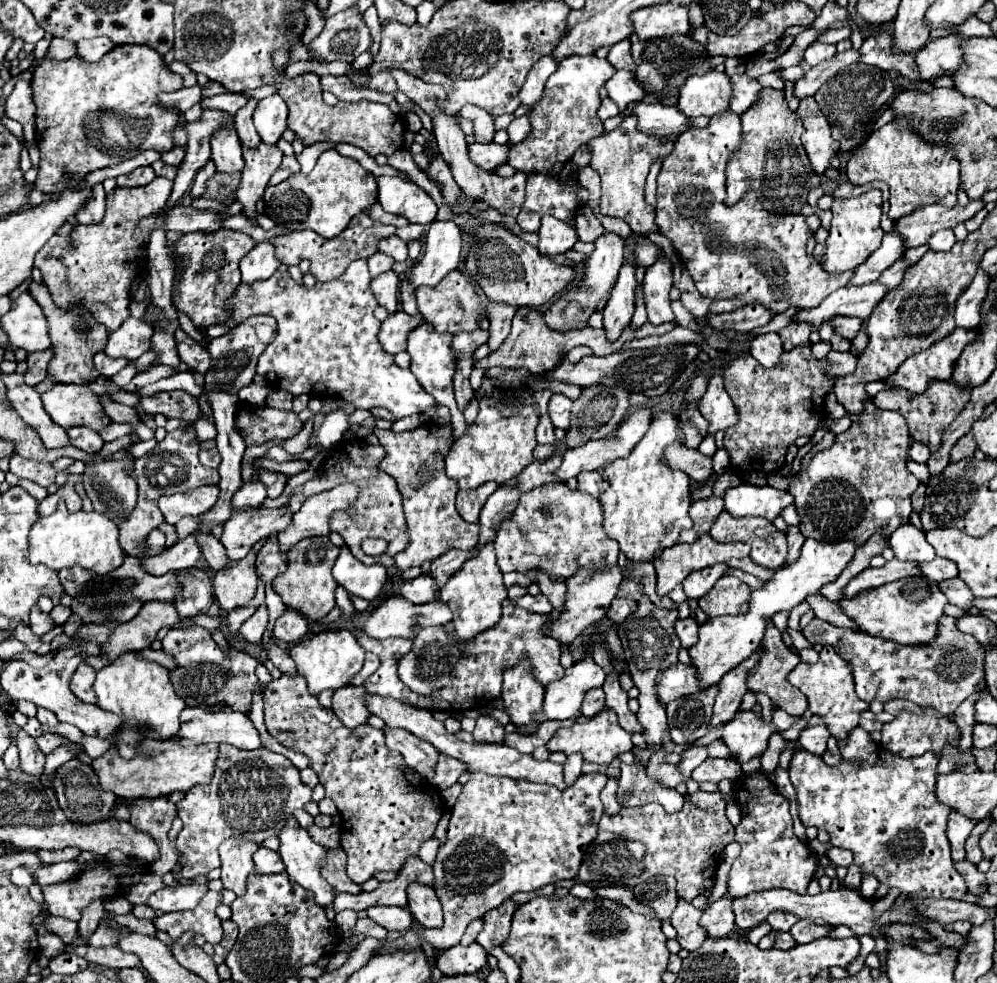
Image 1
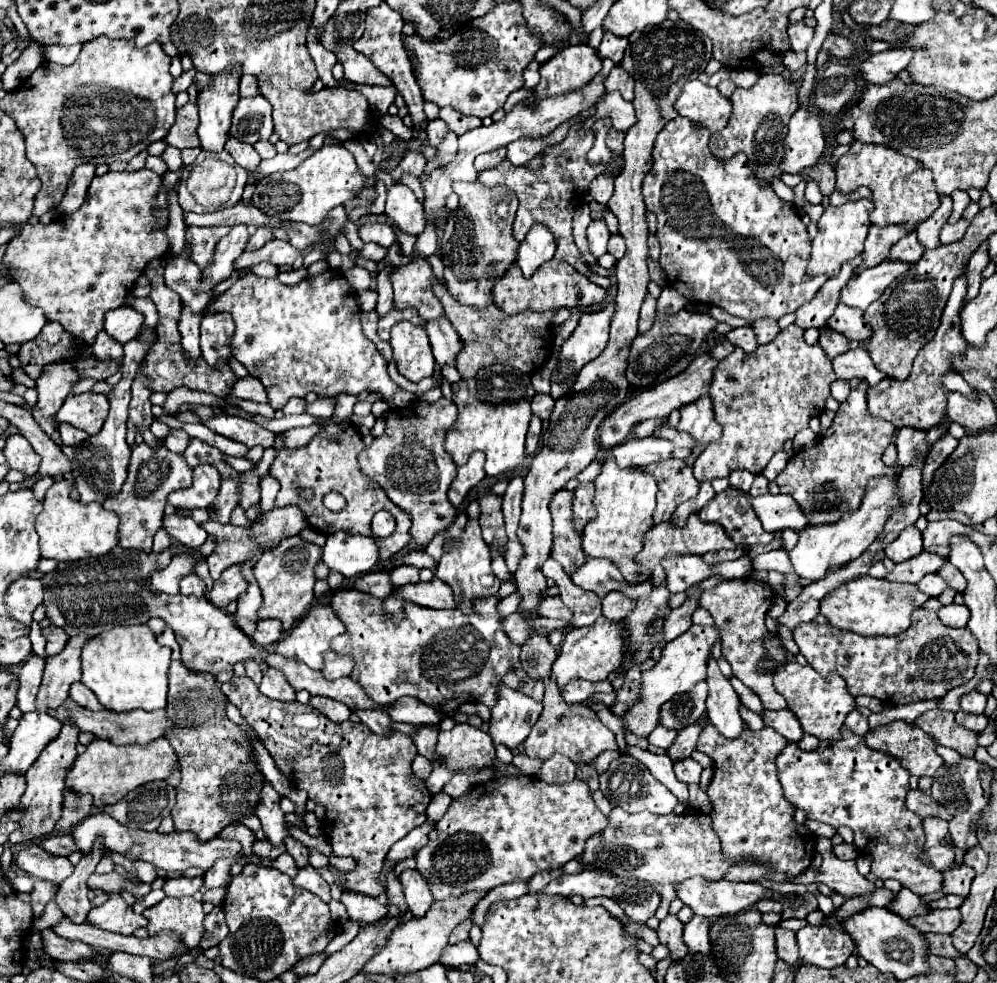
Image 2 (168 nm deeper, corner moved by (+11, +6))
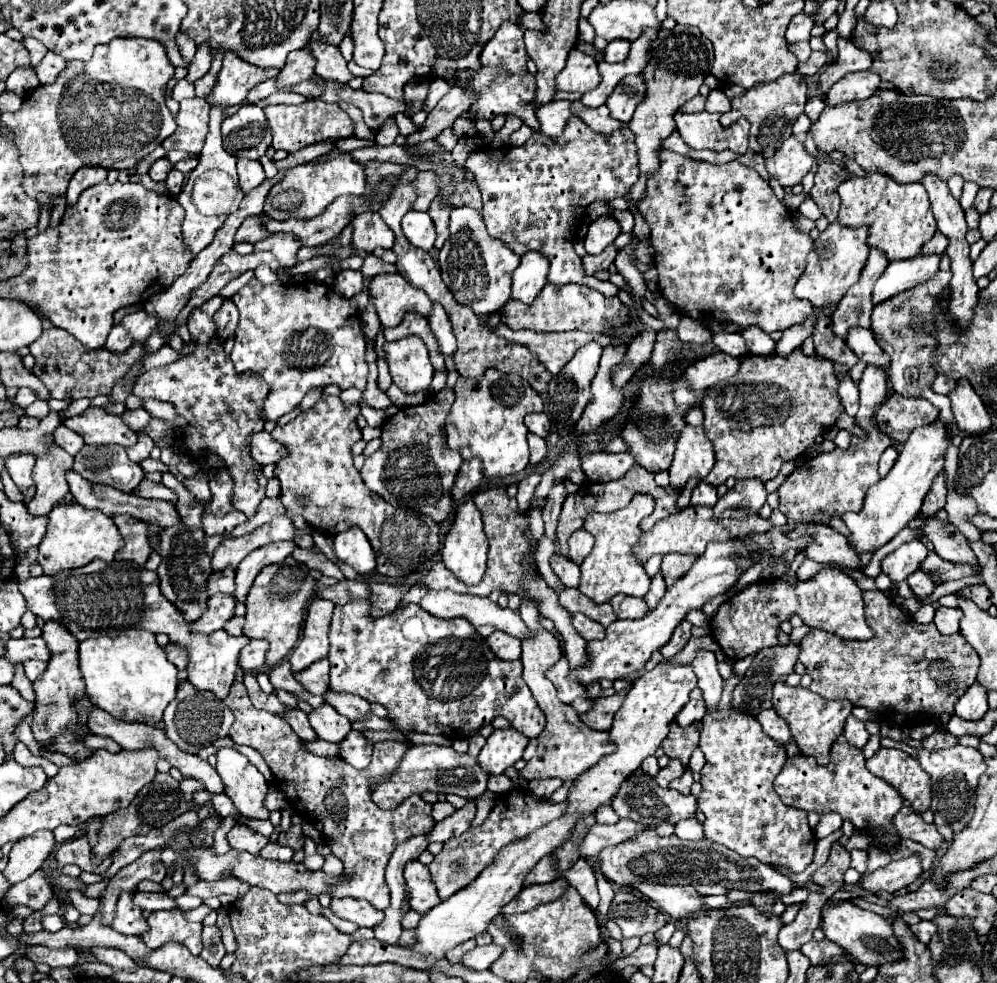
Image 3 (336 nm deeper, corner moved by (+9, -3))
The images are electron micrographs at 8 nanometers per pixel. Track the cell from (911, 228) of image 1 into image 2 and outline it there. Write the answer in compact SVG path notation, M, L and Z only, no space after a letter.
M872 225L870 233L866 237L862 263L860 263L860 267L856 267L856 273L852 277L856 277L858 271L864 271L868 267L882 263L888 257L892 245L898 243L908 233L910 231L904 231L904 227L876 227L876 225Z

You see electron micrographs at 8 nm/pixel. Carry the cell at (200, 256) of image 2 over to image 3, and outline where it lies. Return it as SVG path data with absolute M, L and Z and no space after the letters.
M262 214L260 216L250 216L246 222L242 222L242 226L238 228L236 236L234 236L234 244L240 242L250 242L256 244L258 240L264 240L266 236L270 236L264 228L262 228Z

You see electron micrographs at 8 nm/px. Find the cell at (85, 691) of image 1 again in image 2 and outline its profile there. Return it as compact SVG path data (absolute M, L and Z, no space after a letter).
M80 681L72 685L70 689L70 697L74 699L76 705L84 707L84 709L90 709L90 711L104 711L106 707L102 707L96 699L96 695L92 695L92 691L88 691L88 687L84 687Z

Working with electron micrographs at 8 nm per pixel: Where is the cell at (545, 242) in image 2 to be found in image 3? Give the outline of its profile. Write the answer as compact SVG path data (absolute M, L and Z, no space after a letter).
M526 252L512 276L512 298L524 304L532 304L548 282L548 268L550 262L546 256L540 256L540 252Z

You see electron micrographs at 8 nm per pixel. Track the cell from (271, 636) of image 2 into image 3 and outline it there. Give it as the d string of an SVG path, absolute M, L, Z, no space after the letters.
M250 640L250 644L242 650L240 656L240 668L244 672L252 672L264 666L266 652L268 652L268 640Z

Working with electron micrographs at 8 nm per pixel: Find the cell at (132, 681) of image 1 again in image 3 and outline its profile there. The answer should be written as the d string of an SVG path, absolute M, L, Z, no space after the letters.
M128 630L120 636L82 640L80 668L86 680L88 698L116 720L156 726L162 722L162 712L178 688L178 668L168 662L164 648L156 644L156 636L146 630Z

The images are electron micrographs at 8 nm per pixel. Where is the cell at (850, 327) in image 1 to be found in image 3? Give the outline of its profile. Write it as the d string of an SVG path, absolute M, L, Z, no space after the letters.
M852 328L846 336L846 344L850 346L850 350L854 350L856 356L864 358L866 364L872 366L888 366L888 354L876 344L872 330L868 328Z

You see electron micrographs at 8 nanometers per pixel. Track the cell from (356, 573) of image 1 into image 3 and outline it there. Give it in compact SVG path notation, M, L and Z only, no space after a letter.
M350 528L338 534L334 538L334 554L340 562L352 566L360 576L376 570L374 550L360 528Z

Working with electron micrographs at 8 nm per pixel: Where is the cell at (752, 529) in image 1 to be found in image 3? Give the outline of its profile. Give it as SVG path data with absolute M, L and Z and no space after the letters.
M738 480L736 486L718 500L714 506L714 516L722 516L722 512L728 508L748 508L752 512L758 512L766 502L766 496L768 494L760 480Z

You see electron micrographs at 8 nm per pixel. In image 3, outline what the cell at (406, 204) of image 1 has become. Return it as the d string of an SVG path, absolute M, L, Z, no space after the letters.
M408 210L402 218L402 230L410 244L414 244L416 248L422 248L422 250L432 250L436 232L434 232L432 218L426 212Z

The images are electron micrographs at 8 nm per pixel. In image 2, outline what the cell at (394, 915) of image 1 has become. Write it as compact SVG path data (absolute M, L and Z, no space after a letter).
M344 893L340 899L350 915L350 919L360 921L360 923L374 923L382 919L388 911L386 905L380 905L376 899L366 897L366 895L356 895L356 893Z

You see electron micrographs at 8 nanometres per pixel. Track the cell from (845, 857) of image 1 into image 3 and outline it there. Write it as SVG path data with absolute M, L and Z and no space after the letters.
M852 850L850 856L852 856L850 868L858 870L860 874L864 874L864 872L866 872L866 858L868 858L868 852L866 852L866 850Z

